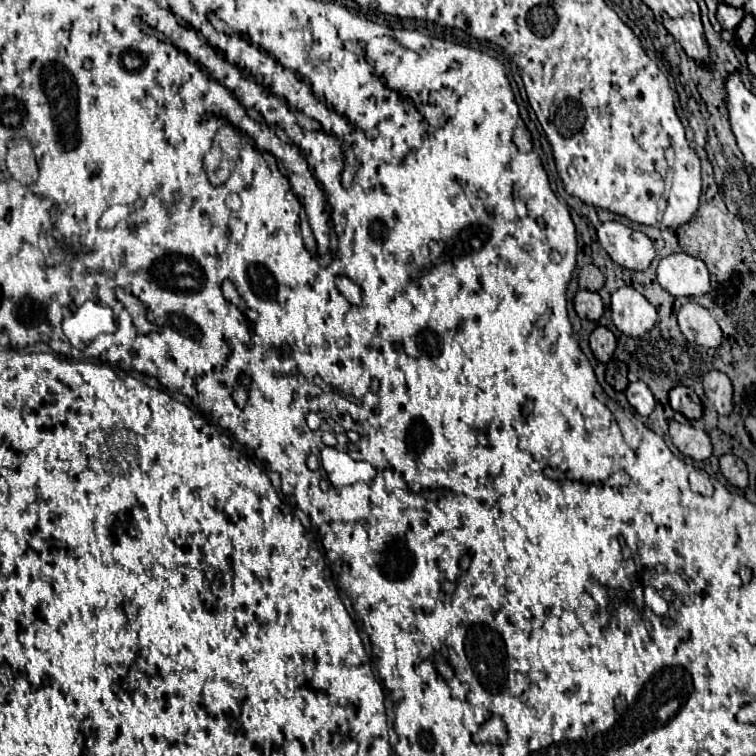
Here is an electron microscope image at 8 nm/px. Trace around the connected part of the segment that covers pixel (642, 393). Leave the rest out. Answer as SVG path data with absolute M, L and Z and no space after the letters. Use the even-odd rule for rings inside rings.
M629 383L629 387L625 389L627 401L631 403L631 407L639 413L639 415L651 415L651 411L655 409L655 399L649 391L649 387L645 383Z

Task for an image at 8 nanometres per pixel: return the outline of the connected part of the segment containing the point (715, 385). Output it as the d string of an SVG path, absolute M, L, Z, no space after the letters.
M709 371L707 375L703 375L703 389L707 399L715 405L719 415L729 415L733 405L731 405L731 397L733 397L733 387L731 381L725 373L721 371Z

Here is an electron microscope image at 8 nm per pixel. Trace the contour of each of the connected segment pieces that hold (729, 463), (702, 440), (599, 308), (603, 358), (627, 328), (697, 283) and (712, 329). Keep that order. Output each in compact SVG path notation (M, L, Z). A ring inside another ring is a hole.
M723 455L719 459L719 465L721 465L723 477L733 487L739 487L739 489L747 487L747 467L745 467L745 463L739 457L735 457L735 455Z
M669 423L669 435L673 445L685 455L695 461L705 461L713 453L713 445L709 435L703 429L695 429L689 423Z
M579 291L573 299L573 307L581 319L597 321L603 315L603 301L599 301L599 295L591 291Z
M595 327L589 337L589 345L591 345L591 351L597 357L597 361L607 363L615 351L617 341L615 341L615 335L607 327Z
M633 287L611 293L611 319L627 337L641 337L657 323L655 307Z
M687 253L663 257L657 267L657 281L675 297L701 297L711 289L705 263Z
M687 301L681 305L677 313L679 329L687 337L689 343L697 343L703 347L719 347L721 343L721 327L711 317L711 313L695 301Z

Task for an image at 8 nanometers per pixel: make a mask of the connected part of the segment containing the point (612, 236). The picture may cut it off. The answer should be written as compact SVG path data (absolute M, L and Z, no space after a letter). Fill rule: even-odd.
M619 221L601 223L597 227L597 237L609 257L625 269L645 271L655 257L651 239Z

